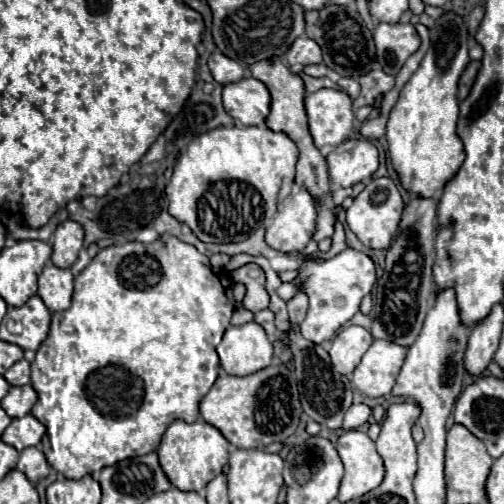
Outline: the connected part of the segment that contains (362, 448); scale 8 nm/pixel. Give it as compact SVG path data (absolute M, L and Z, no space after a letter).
M357 429L345 431L337 439L335 449L345 465L345 475L337 495L339 501L357 499L381 485L385 475L383 459L379 457L375 443L367 433Z

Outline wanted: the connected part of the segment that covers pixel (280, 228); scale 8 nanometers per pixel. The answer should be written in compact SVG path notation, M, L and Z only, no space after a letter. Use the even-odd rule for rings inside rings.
M307 189L289 195L267 229L267 245L283 253L303 251L315 235L317 211L317 201Z

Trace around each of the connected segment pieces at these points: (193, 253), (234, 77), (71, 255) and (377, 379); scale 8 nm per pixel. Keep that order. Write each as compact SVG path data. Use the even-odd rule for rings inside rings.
M161 235L157 241L145 245L145 243L123 243L123 245L111 245L107 249L101 249L95 259L75 277L75 291L71 297L71 305L65 311L53 313L51 329L47 339L37 349L37 355L31 363L31 385L37 391L39 399L33 405L31 413L47 427L47 437L41 439L41 449L49 461L49 465L63 473L67 479L81 479L85 475L99 471L101 467L115 465L123 459L147 455L155 451L161 443L161 437L165 429L175 421L183 419L187 423L197 421L199 417L199 401L207 395L207 391L213 387L217 375L219 375L219 357L215 347L219 345L223 331L229 327L231 313L235 309L235 303L229 295L229 289L223 285L219 275L211 269L209 257L199 253L193 245L183 243L181 239L173 235Z
M221 51L211 53L211 57L209 57L209 69L211 69L213 79L217 83L221 83L221 85L235 83L235 81L243 79L243 67L235 59L229 59L227 55L223 55Z
M67 219L63 221L55 233L53 233L53 257L51 261L57 265L57 267L71 267L75 261L77 261L77 255L79 255L79 249L83 247L83 227L73 221L73 219Z
M375 339L351 375L355 389L375 399L389 395L401 371L405 355L407 347L395 345L393 341Z

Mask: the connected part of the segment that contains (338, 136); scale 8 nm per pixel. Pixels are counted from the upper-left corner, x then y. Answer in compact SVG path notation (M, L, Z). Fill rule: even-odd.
M319 89L305 97L305 109L309 119L309 131L315 145L339 145L343 143L355 125L353 101L345 91Z

